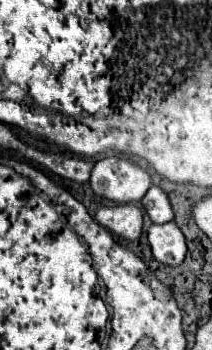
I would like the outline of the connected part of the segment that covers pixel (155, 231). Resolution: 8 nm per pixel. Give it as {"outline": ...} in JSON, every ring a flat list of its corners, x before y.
{"outline":[[174,221,166,225,152,225,148,229,152,255,162,265,180,265,186,255,186,241]]}

